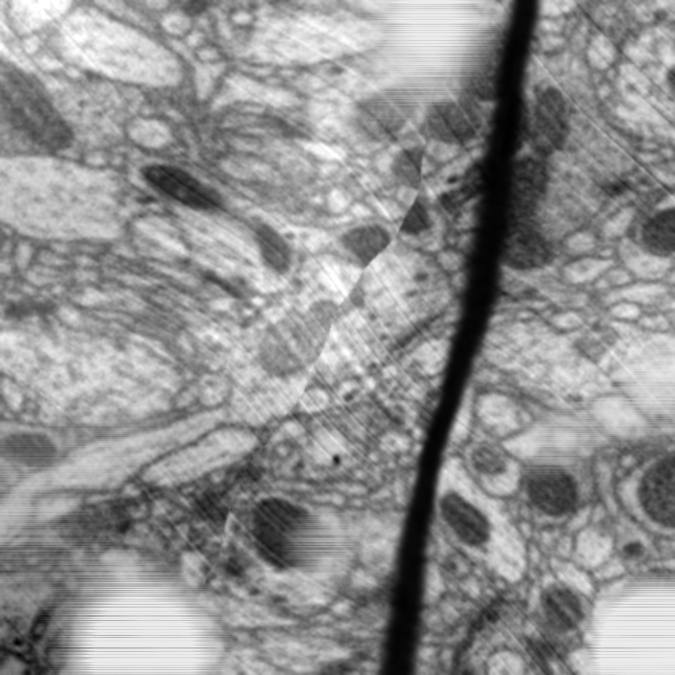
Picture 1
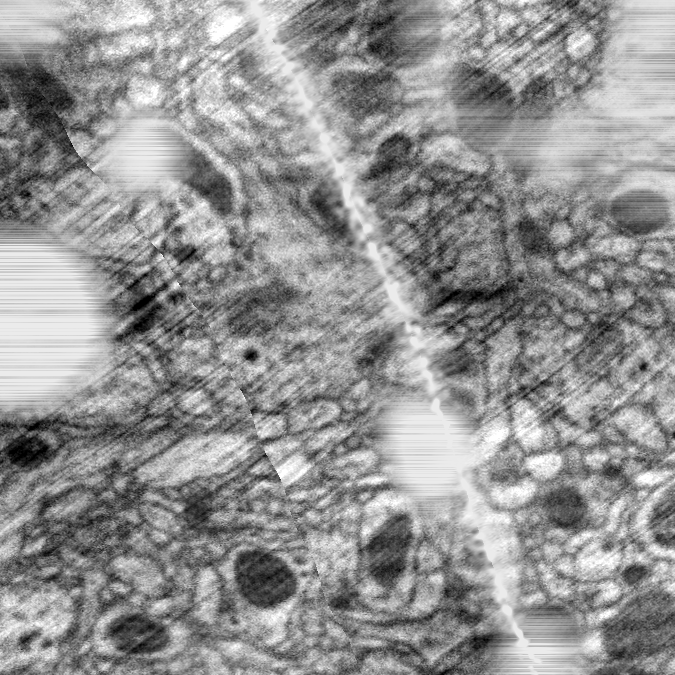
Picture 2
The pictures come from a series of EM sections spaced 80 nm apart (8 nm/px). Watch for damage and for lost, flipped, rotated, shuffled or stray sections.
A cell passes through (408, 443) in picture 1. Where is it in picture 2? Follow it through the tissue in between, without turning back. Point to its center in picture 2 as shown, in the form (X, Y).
(350, 467)

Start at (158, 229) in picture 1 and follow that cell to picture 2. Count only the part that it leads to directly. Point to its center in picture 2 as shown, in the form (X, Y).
(149, 220)

